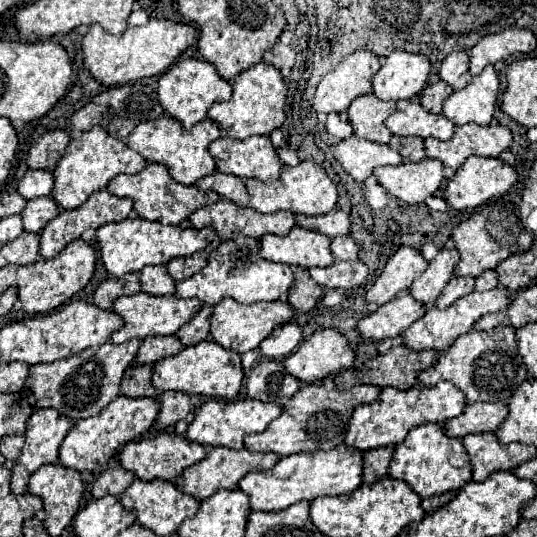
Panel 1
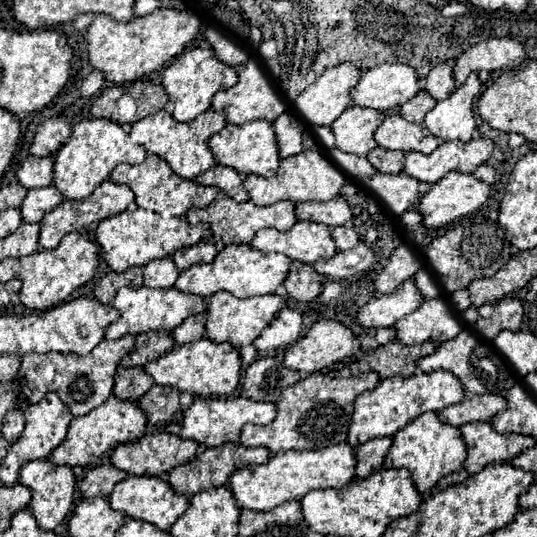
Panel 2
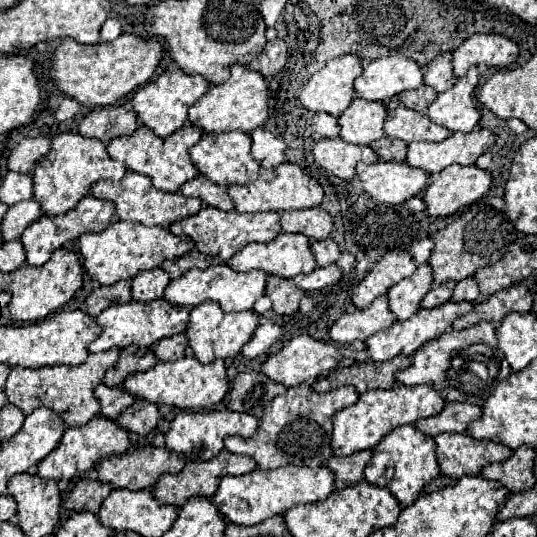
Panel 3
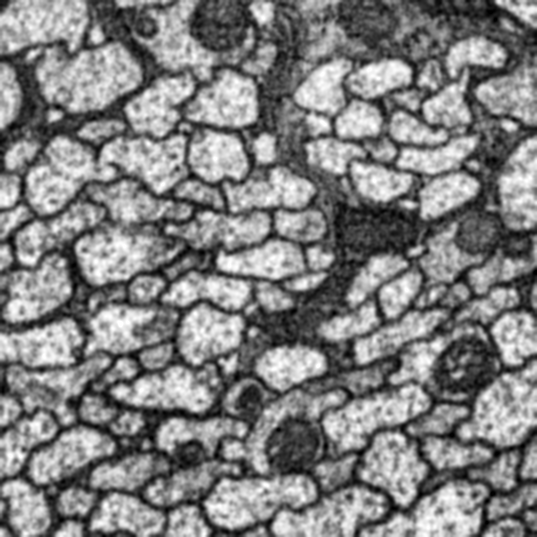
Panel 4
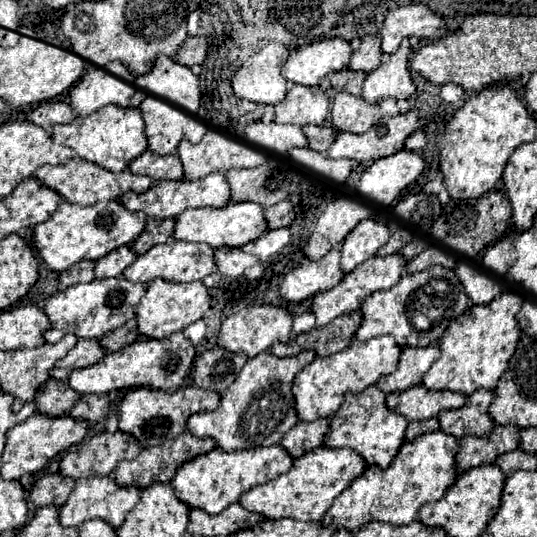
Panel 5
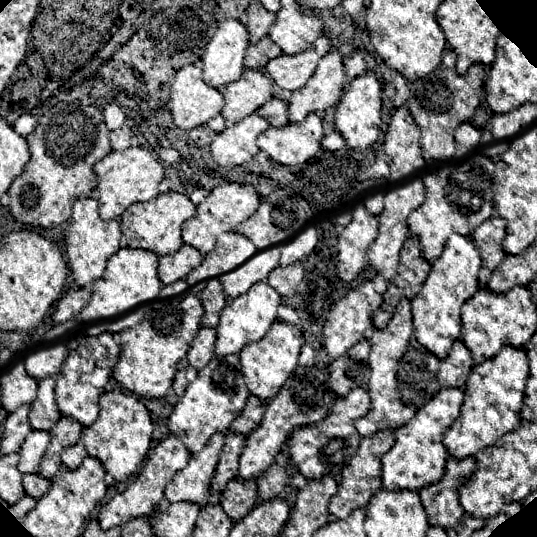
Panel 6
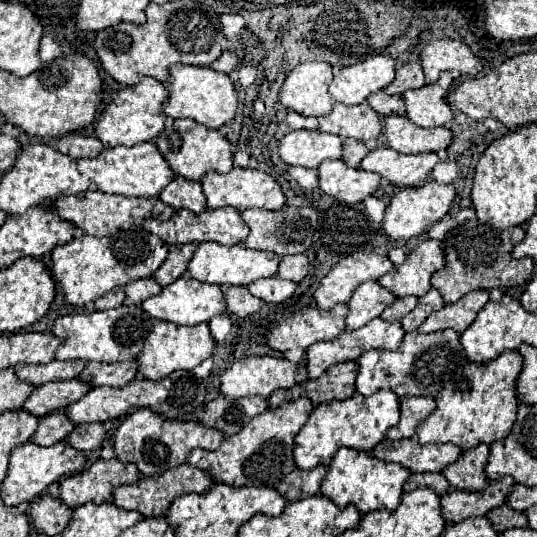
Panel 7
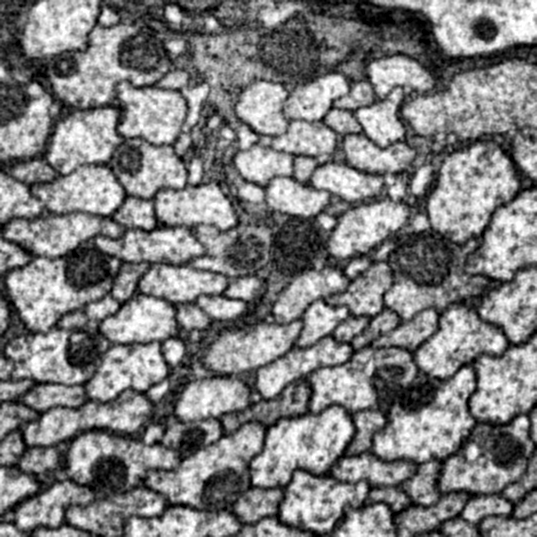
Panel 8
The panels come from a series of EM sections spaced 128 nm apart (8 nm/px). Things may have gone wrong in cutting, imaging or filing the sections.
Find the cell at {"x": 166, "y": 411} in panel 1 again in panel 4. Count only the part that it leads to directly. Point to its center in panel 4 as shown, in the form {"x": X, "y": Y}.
{"x": 130, "y": 423}

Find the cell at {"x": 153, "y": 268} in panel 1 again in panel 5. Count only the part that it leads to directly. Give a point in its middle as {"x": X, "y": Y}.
{"x": 116, "y": 263}

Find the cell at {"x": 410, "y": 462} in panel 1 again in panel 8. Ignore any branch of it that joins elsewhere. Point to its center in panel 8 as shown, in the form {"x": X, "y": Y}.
{"x": 317, "y": 503}

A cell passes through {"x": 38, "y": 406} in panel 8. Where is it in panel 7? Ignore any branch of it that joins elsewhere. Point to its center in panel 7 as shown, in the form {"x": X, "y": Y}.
{"x": 114, "y": 375}

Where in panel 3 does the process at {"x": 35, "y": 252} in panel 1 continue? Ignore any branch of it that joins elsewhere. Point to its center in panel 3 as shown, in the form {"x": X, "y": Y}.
{"x": 11, "y": 256}

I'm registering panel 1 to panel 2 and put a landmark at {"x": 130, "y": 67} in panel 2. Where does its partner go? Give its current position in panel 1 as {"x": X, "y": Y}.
{"x": 114, "y": 83}

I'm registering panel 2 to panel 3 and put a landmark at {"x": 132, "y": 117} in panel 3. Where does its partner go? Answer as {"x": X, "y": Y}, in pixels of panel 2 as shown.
{"x": 146, "y": 103}

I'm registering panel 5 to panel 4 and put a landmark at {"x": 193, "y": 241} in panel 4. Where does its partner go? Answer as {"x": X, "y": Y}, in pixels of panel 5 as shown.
{"x": 158, "y": 212}

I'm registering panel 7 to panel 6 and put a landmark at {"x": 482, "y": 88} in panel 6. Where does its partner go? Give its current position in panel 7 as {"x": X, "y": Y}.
{"x": 531, "y": 275}

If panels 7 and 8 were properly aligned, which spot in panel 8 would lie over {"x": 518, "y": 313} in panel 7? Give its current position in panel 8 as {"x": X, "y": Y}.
{"x": 481, "y": 326}

